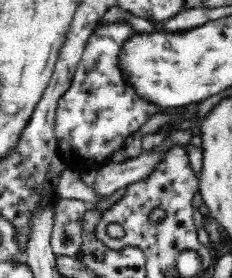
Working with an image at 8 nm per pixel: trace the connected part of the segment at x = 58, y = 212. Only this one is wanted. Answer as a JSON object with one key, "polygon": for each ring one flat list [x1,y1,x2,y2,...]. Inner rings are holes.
{"polygon":[[60,198,53,208,50,244,57,257,74,257,83,244,82,223,89,209,83,200]]}

